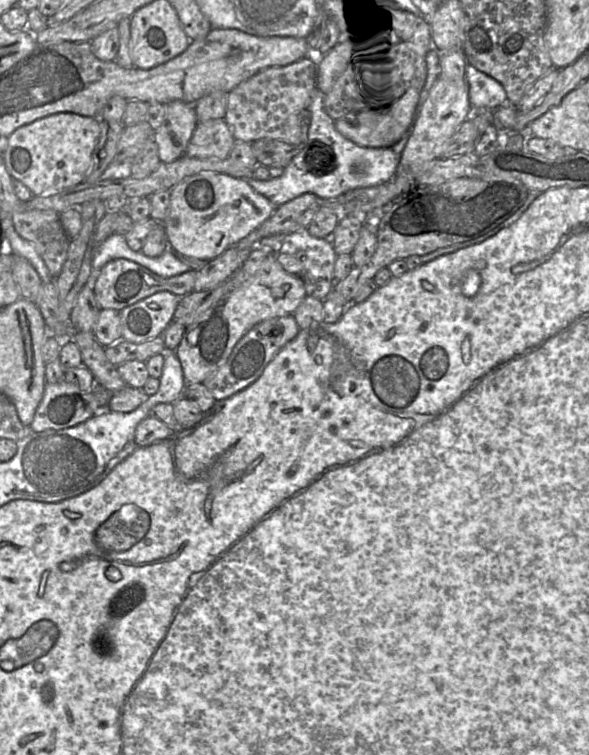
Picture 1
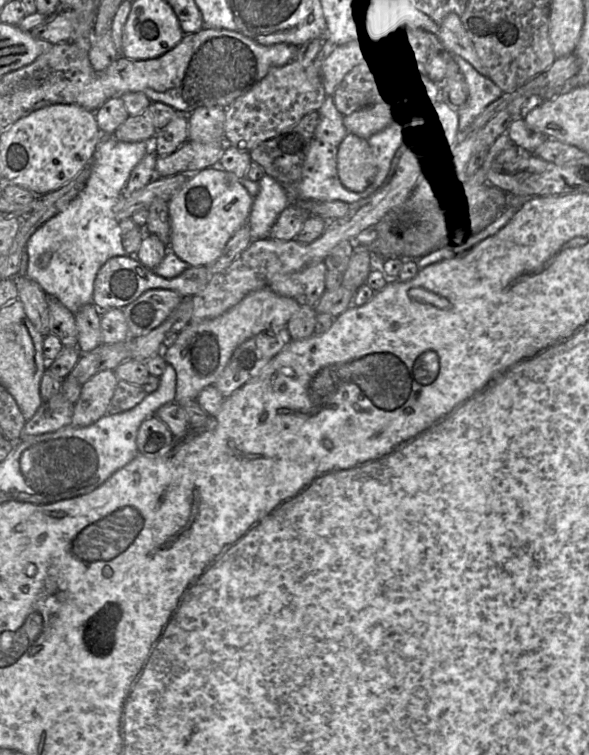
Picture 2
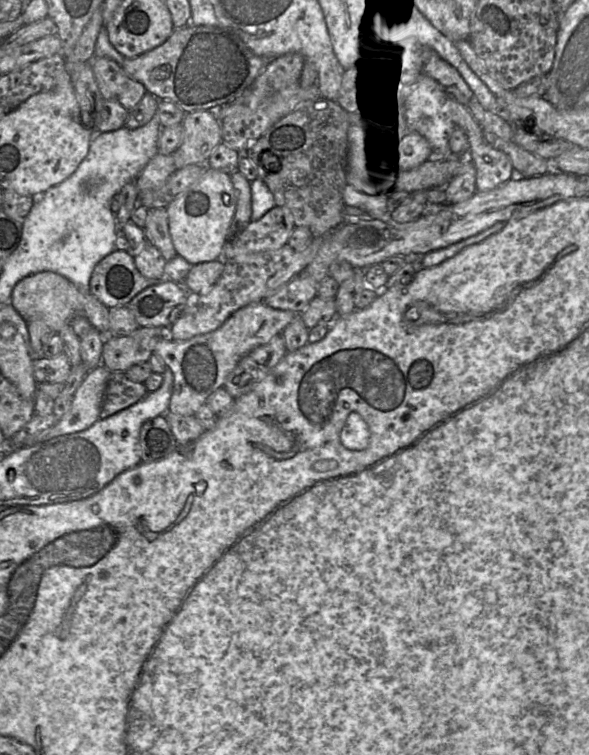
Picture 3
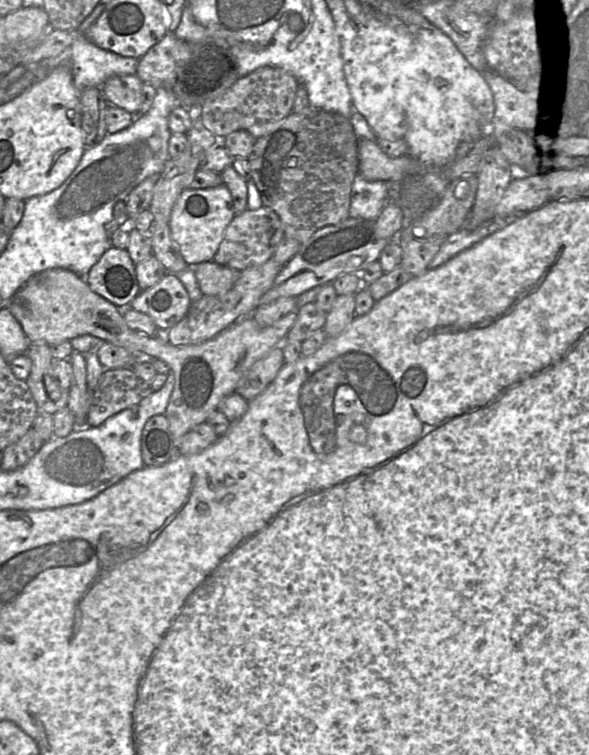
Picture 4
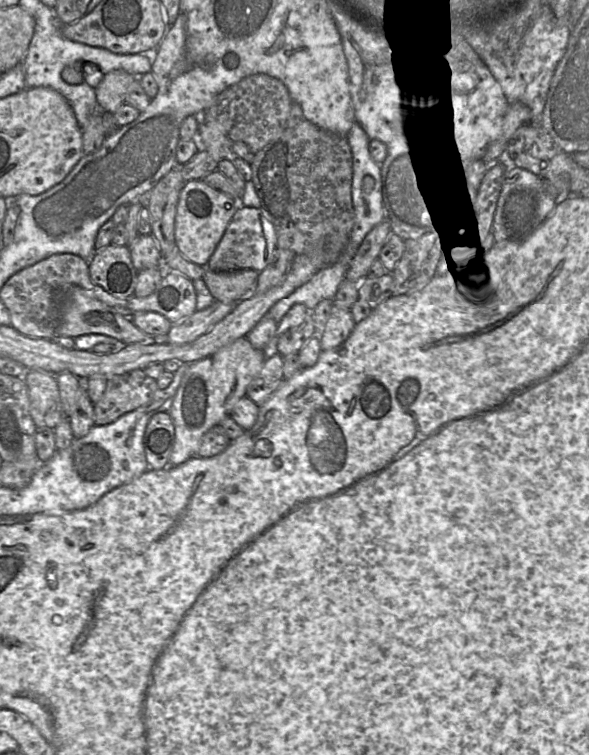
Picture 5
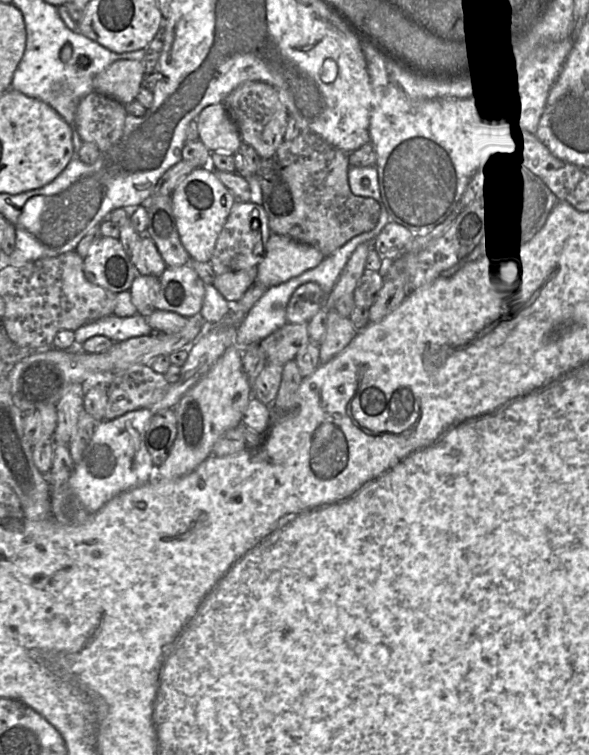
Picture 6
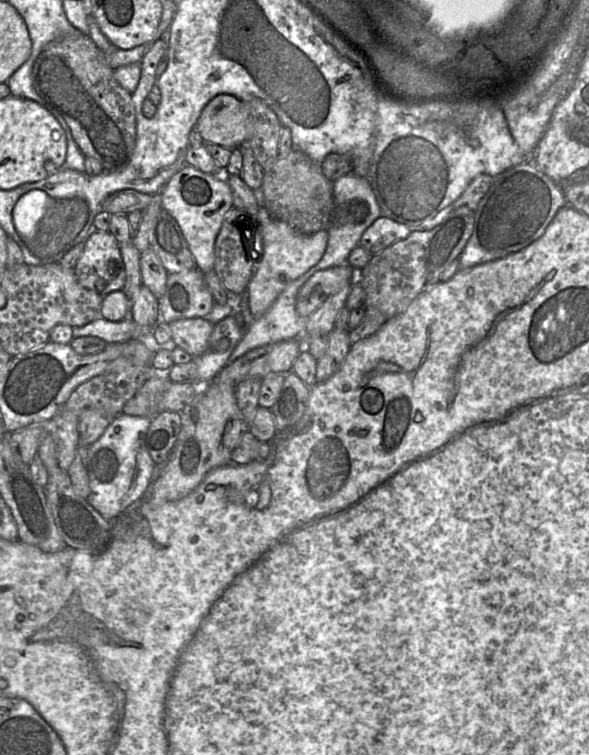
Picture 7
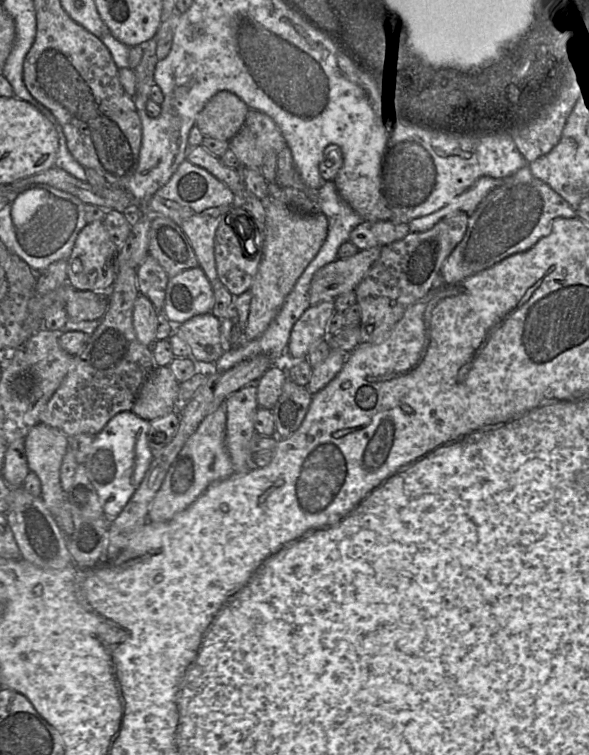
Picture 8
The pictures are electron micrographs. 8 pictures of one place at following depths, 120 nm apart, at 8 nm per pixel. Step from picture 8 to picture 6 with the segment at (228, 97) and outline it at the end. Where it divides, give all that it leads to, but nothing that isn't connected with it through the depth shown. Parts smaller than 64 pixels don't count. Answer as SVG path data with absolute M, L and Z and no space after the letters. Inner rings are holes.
M223 103L205 107L196 118L199 140L210 152L234 155L243 143L239 129Z

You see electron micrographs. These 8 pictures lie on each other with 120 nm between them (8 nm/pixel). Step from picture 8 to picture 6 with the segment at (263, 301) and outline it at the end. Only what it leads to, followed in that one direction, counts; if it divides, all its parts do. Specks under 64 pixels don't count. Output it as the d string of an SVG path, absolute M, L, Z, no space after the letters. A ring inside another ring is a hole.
M271 233L266 256L257 266L257 281L269 289L317 267L324 258L314 246Z

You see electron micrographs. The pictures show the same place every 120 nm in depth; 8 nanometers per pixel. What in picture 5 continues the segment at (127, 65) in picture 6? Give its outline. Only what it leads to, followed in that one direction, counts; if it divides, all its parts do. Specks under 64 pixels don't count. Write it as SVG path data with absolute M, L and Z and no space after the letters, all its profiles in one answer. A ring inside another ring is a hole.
M114 70L103 76L95 88L98 109L114 113L125 103L130 85L137 77L124 70Z

